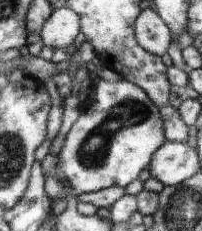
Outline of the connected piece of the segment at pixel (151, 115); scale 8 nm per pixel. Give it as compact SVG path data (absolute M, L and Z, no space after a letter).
M122 78L117 81L100 79L97 84L93 84L92 95L80 101L79 112L78 119L67 133L57 155L61 175L78 194L101 191L110 187L127 187L152 163L152 157L167 143L164 118L161 117L160 108L145 90L134 82Z

